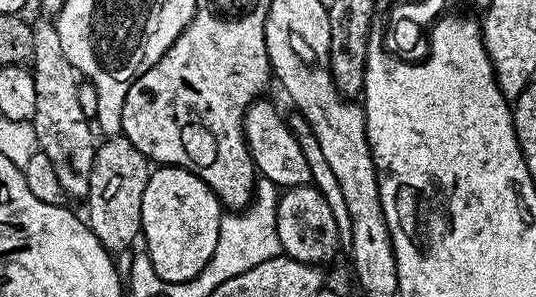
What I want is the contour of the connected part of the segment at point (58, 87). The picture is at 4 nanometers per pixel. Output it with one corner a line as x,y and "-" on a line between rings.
35,19
32,25
34,52
30,68
36,88
36,112
32,123
41,153
54,164
59,186
67,197
82,200
89,192
90,171
96,154
96,134
91,119
85,116
78,101
80,80
62,49
56,25
51,19
41,19

